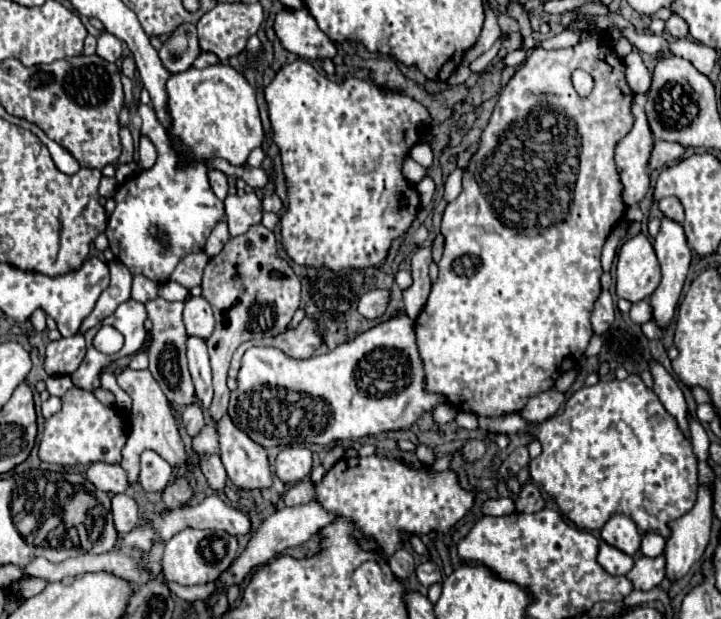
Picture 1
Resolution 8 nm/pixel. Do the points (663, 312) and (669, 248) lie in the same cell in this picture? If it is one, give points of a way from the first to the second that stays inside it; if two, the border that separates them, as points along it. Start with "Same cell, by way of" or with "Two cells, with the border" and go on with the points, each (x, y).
Same cell, by way of (667, 294)

